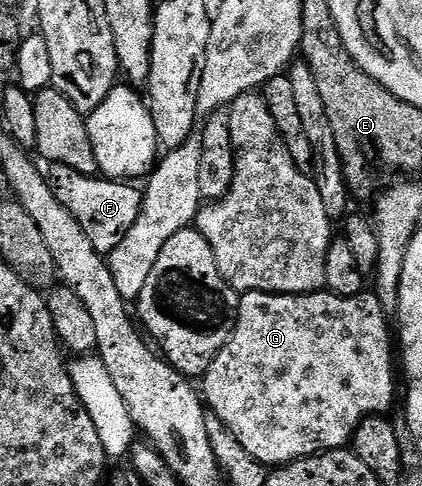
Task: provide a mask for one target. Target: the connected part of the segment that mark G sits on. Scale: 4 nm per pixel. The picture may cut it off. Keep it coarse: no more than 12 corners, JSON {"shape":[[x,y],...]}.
{"shape":[[373,290],[247,292],[203,400],[266,466],[398,399]]}

